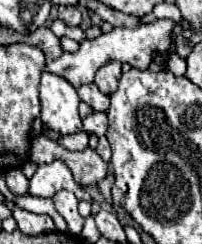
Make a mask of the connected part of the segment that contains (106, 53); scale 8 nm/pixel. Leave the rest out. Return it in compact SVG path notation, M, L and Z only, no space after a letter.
M155 20L151 24L137 26L137 28L113 28L109 34L101 34L99 38L81 42L81 48L77 52L63 52L61 58L47 62L47 66L43 70L65 78L75 88L79 88L83 84L91 84L95 72L101 66L105 66L109 60L129 62L133 68L147 70L151 60L153 60L153 50L161 50L163 52L163 50L169 48L173 26L175 26L175 22L171 22L171 20Z

